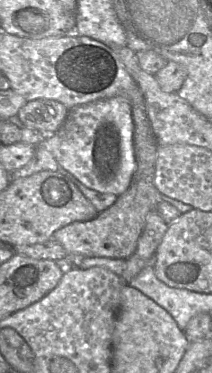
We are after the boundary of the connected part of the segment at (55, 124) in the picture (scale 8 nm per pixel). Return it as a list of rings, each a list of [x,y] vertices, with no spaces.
[[[50,99],[28,101],[17,116],[24,126],[43,134],[52,134],[63,124],[69,109],[62,103]]]

